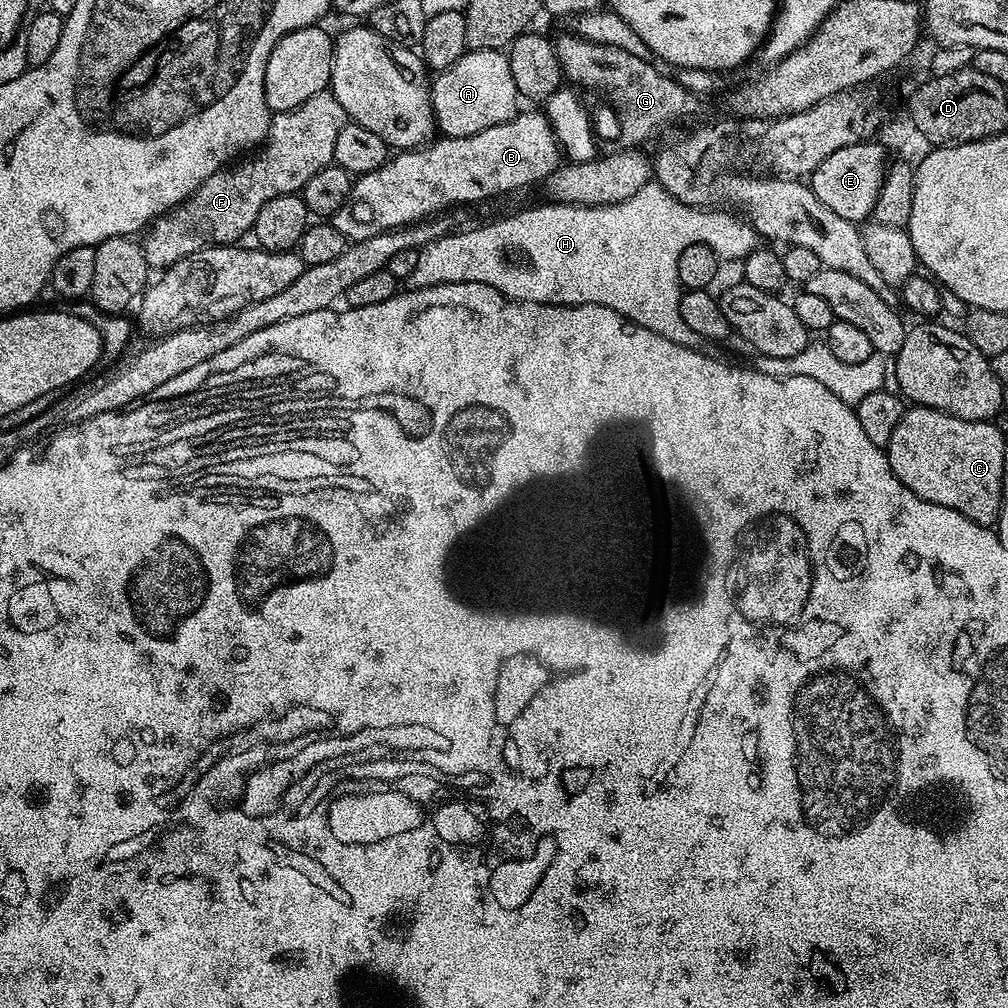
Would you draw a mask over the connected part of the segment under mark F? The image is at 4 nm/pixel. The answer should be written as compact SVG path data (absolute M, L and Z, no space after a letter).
M331 90L306 98L306 102L294 110L275 113L259 151L221 168L206 178L189 200L183 200L177 208L169 208L148 225L142 236L148 265L167 270L182 258L204 248L232 246L239 241L236 240L239 236L249 235L252 223L258 218L258 210L262 210L270 198L299 193L318 170L333 163L334 141L345 122L342 106Z

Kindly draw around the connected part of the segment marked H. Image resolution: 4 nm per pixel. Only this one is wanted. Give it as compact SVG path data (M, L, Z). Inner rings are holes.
M655 182L642 186L638 194L617 204L586 206L543 203L537 208L524 208L505 220L496 220L481 228L457 230L430 242L425 248L419 249L418 263L408 276L407 287L429 288L454 282L482 282L486 286L494 286L494 290L506 298L527 304L597 304L622 314L627 320L654 334L670 338L676 344L696 348L701 343L700 336L694 334L686 322L682 322L680 313L682 285L676 273L678 254L682 254L682 250L691 244L705 244L714 250L721 261L740 262L758 247L758 233L747 219L739 215L731 216L728 210L709 210L704 206L683 204ZM512 251L524 259L524 264L516 264Z

